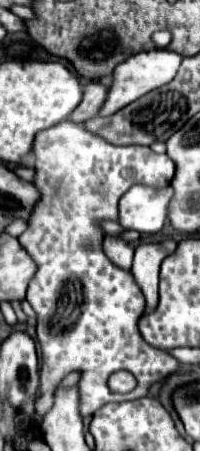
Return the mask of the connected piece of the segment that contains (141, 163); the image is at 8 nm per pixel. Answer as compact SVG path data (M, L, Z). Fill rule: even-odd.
M64 120L56 124L56 128L48 128L48 132L40 132L36 136L36 188L42 192L40 204L36 204L36 212L28 222L28 230L18 238L20 244L28 250L32 260L38 264L38 272L30 280L26 300L38 314L36 336L42 350L42 376L40 390L42 396L36 402L36 424L40 424L40 416L52 404L52 388L60 384L60 380L72 372L82 370L80 378L80 412L82 416L92 416L96 410L110 402L124 402L148 396L148 390L154 382L162 380L170 372L174 372L180 362L172 356L156 350L146 344L138 330L138 320L144 312L144 294L136 284L132 272L118 268L112 264L102 252L102 236L104 230L100 226L102 220L118 222L118 200L132 184L148 184L148 186L168 186L174 178L174 162L168 154L156 154L148 146L114 146L104 138L88 132L82 124L72 120ZM116 370L128 370L134 374L138 386L128 394L114 394L108 388L108 376Z

